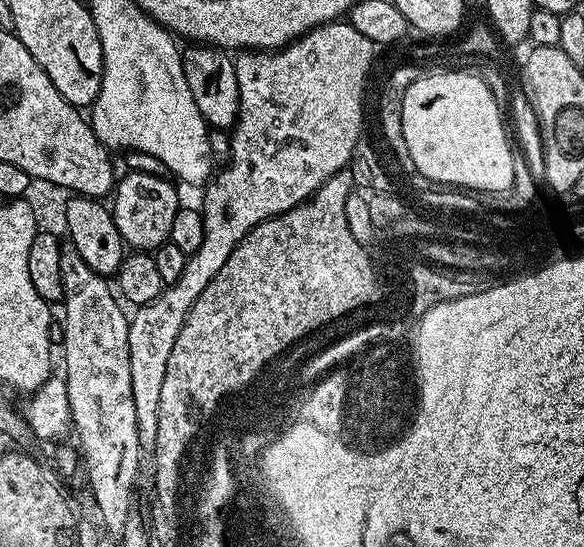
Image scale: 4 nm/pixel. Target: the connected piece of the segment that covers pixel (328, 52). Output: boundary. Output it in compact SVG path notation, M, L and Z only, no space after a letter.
M332 21L330 23L322 23L320 27L314 27L312 31L306 31L304 35L299 39L294 39L286 47L278 49L243 49L234 56L237 89L239 90L239 116L233 130L230 132L231 159L220 170L223 172L220 175L218 172L205 187L207 192L203 195L203 207L201 206L203 224L205 225L205 241L201 241L201 249L199 251L194 251L192 255L187 256L185 273L181 273L181 277L175 283L164 286L163 291L152 303L146 303L144 307L138 308L134 312L135 315L132 314L130 316L127 325L127 336L129 337L129 377L133 380L133 409L137 409L137 437L139 438L139 478L137 487L140 492L143 490L151 493L155 489L155 474L157 473L157 457L155 456L155 446L157 445L157 409L161 406L161 385L165 382L165 365L169 365L169 353L173 353L173 341L177 341L177 333L181 333L181 325L185 325L185 317L189 313L189 309L193 309L193 301L197 301L197 297L201 297L201 293L205 293L205 285L209 285L209 281L213 281L213 277L217 277L217 272L220 271L221 265L225 265L229 253L233 253L235 246L258 223L305 203L314 191L321 189L321 185L325 185L325 181L329 181L329 177L333 177L333 173L344 170L352 162L355 146L364 134L363 86L367 83L367 74L371 71L371 62L375 59L375 51L377 51L376 44L371 43L369 37L357 33L357 29L353 29L350 22Z

